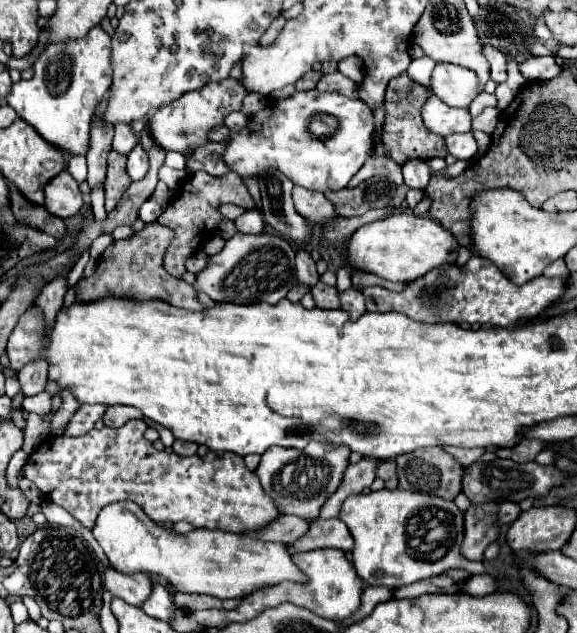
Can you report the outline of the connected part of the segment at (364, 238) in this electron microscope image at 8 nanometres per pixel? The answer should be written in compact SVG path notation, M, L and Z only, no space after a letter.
M400 213L360 227L350 239L346 257L356 269L364 269L388 281L410 283L412 279L418 279L432 269L438 269L442 265L454 265L458 257L458 241L452 231L448 231L444 225L436 223L430 217Z

